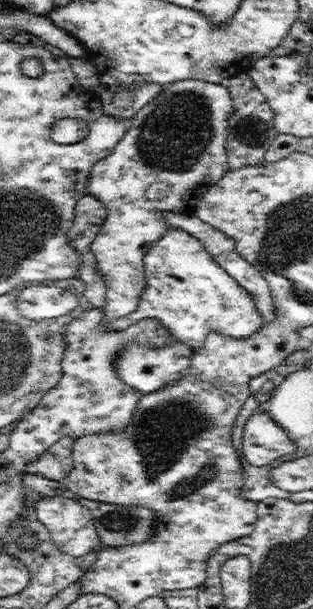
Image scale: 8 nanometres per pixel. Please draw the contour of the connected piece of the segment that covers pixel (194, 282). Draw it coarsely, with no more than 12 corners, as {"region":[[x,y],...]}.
{"region":[[168,228],[114,332],[156,318],[196,350],[248,338],[256,304],[198,238]]}

